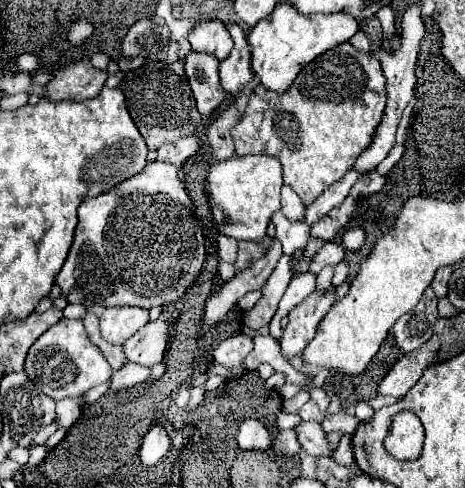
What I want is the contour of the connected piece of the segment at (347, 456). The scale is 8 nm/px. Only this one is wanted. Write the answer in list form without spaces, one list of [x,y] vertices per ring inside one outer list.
[[[349,434],[341,436],[339,446],[337,446],[337,450],[333,452],[331,458],[333,458],[333,462],[339,462],[339,466],[351,466],[355,462],[353,446],[351,446],[351,436]]]

